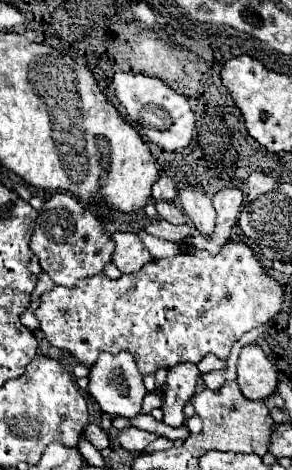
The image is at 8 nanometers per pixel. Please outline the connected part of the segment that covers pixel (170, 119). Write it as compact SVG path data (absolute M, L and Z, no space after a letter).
M114 73L112 83L114 83L116 99L124 107L128 119L138 129L142 129L142 135L148 141L152 141L154 145L158 145L164 151L182 149L190 143L192 131L194 131L194 111L184 95L172 91L158 77L148 77L148 75Z

